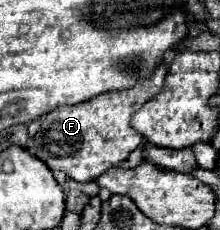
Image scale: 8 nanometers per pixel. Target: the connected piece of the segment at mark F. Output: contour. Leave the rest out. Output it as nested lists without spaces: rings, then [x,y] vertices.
[[[160,64],[154,74],[130,90],[106,92],[92,100],[74,106],[60,106],[42,118],[42,126],[32,140],[34,156],[46,162],[54,172],[64,172],[76,182],[92,182],[108,168],[118,166],[142,142],[142,136],[130,126],[130,118],[148,100],[152,100],[166,76],[166,66]]]

